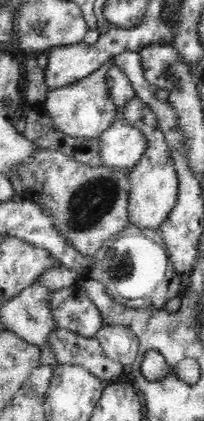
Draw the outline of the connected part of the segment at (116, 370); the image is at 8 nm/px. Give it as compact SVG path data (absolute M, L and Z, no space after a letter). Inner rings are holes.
M54 328L45 343L54 353L58 364L76 364L90 370L105 385L119 382L126 367L110 358L98 338L85 338L69 329Z

